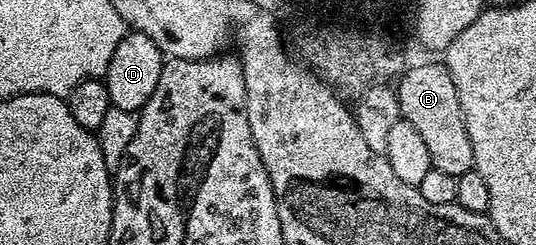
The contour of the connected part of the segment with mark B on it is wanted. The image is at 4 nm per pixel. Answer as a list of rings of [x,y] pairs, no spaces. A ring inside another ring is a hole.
[[[445,63],[417,67],[408,70],[396,84],[401,119],[412,122],[412,127],[421,135],[428,149],[430,167],[444,170],[444,174],[459,176],[474,167],[472,142],[464,126],[464,114],[460,110],[460,98],[456,98],[456,86]]]

